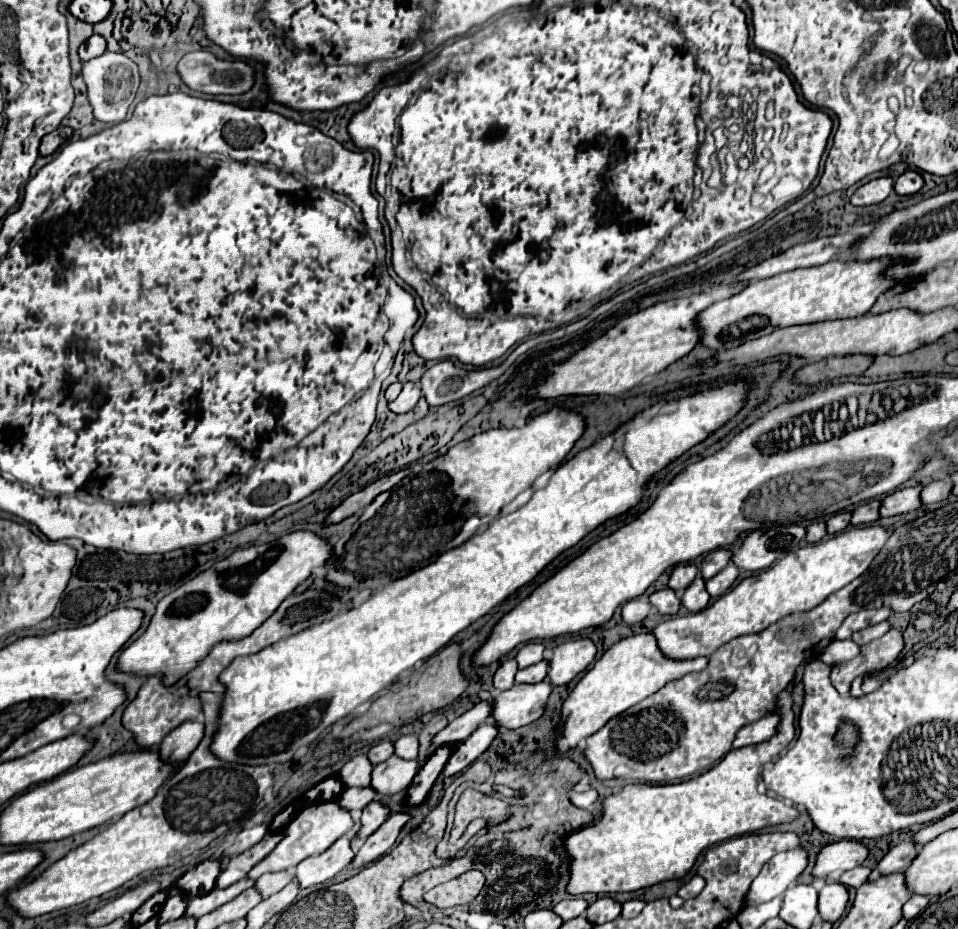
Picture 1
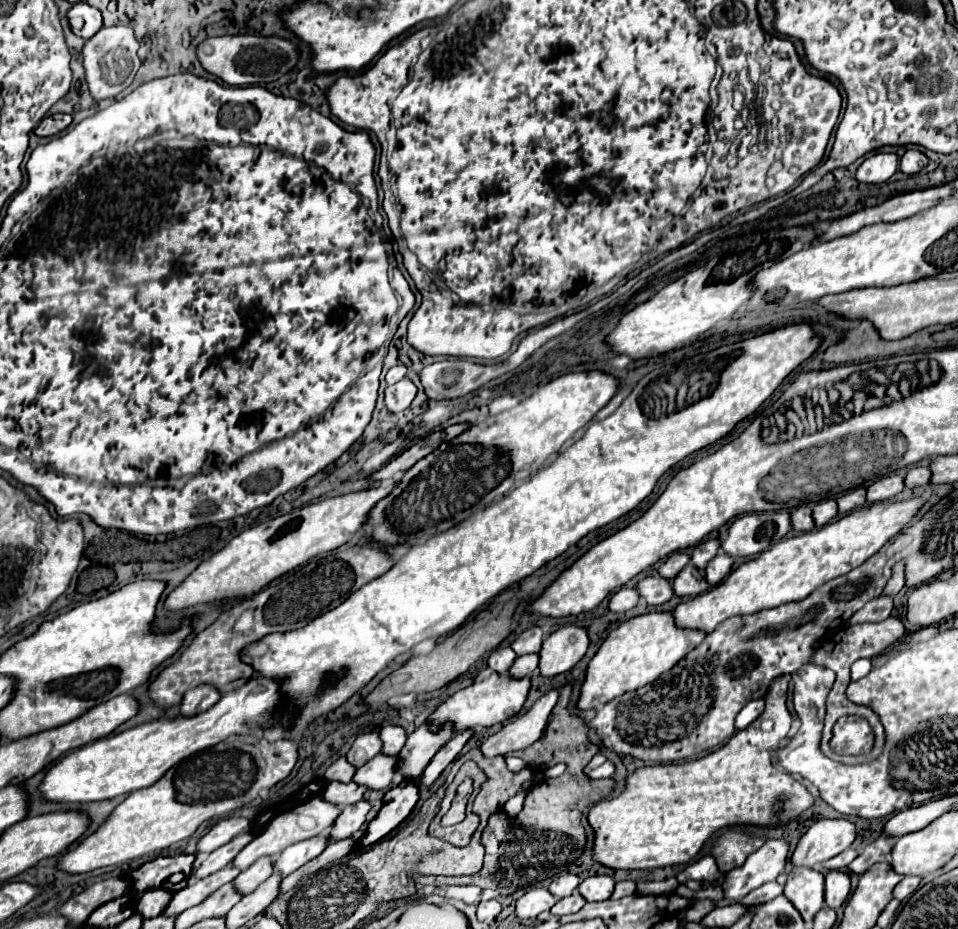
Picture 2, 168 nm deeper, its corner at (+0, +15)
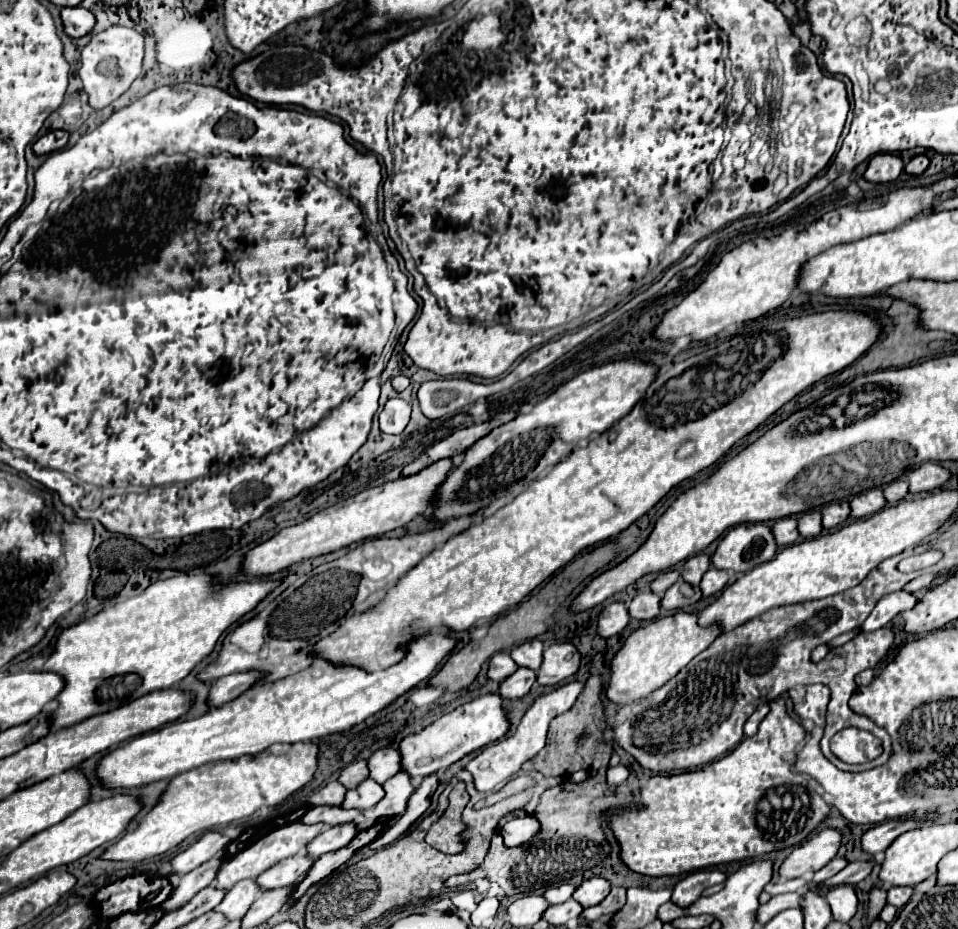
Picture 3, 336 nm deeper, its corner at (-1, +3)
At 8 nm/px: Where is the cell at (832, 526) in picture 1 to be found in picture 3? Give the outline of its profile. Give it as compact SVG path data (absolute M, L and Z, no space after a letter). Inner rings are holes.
M812 511L812 513L802 513L798 517L798 531L804 539L812 539L818 537L822 533L822 515L820 511Z

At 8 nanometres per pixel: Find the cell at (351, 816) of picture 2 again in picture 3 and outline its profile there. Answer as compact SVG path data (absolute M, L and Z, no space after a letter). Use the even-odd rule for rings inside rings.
M342 823L336 827L328 827L326 831L322 831L310 845L308 845L308 855L312 859L322 857L324 853L330 851L338 851L342 847L346 847L354 837L356 837L358 829L356 823Z

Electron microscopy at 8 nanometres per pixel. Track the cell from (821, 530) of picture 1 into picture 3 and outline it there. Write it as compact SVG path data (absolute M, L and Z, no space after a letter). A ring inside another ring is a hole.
M786 517L786 519L778 519L774 525L772 525L772 531L774 531L774 537L776 537L776 543L780 547L786 547L786 545L792 545L800 539L800 533L798 533L798 521L794 517Z

